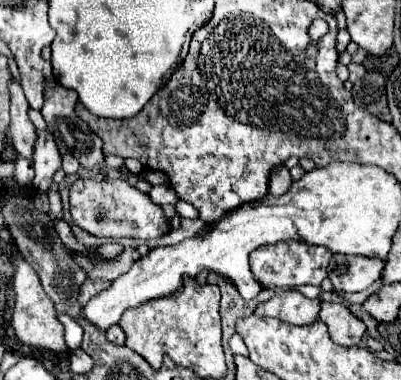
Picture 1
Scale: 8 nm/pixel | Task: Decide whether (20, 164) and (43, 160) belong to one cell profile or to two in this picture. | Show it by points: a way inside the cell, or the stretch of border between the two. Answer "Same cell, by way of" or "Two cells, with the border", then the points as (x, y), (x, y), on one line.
Two cells, with the border (31, 187), (32, 182), (34, 181), (34, 176), (36, 176), (33, 161)

